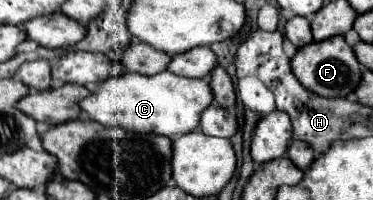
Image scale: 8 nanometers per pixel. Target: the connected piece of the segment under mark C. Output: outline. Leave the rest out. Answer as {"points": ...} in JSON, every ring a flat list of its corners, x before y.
{"points":[[168,70,142,76,142,74,122,74,98,84,88,98,80,102,82,112,104,126,122,126,124,130,140,130,146,134,162,136,182,136,200,130,200,114,212,104,212,88,206,78,192,80,176,76]]}

